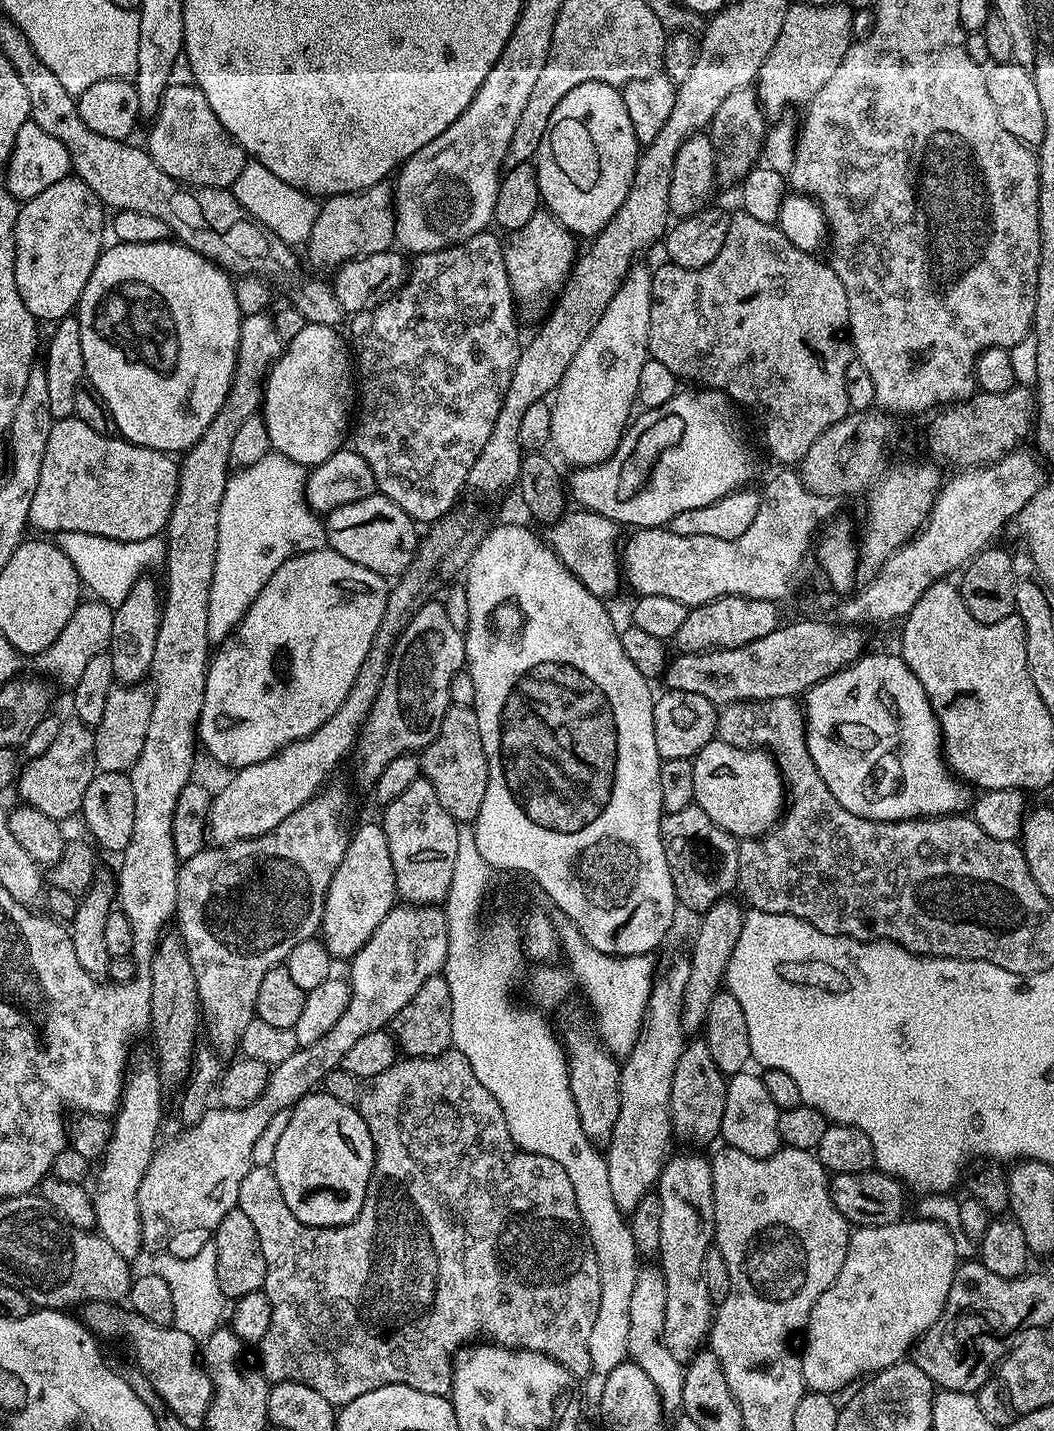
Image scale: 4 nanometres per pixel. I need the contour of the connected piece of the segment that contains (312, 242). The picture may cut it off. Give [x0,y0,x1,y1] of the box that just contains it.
[306,183,396,270]

